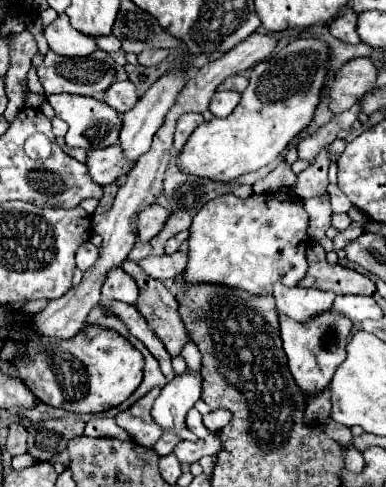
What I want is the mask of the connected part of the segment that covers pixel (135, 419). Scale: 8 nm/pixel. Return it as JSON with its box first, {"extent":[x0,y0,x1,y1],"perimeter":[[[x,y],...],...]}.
{"extent":[117,388,163,448],"perimeter":[[[161,388],[149,390],[131,408],[127,408],[125,412],[119,412],[117,414],[117,424],[121,428],[125,428],[133,436],[133,440],[137,444],[145,446],[145,448],[153,448],[155,442],[163,434],[161,426],[151,416],[151,408],[153,408],[153,402],[159,396],[159,392],[161,392]]]}

